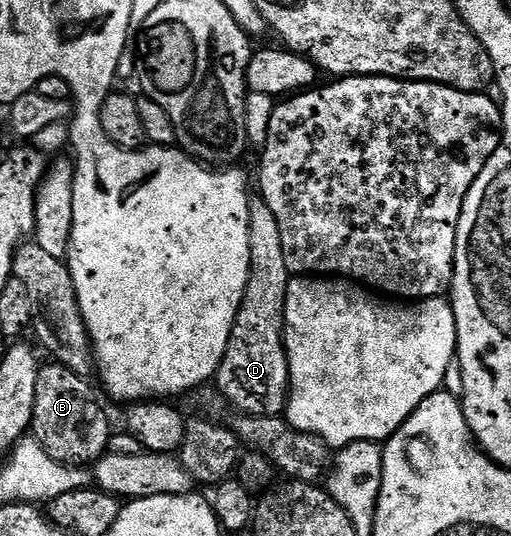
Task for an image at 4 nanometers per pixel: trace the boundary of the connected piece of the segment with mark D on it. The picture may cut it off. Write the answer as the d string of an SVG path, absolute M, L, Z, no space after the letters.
M260 197L249 201L249 280L241 297L241 308L229 338L223 361L215 376L216 390L238 412L248 416L277 417L289 398L289 366L285 356L285 290L291 272L283 257L283 241L275 213Z

